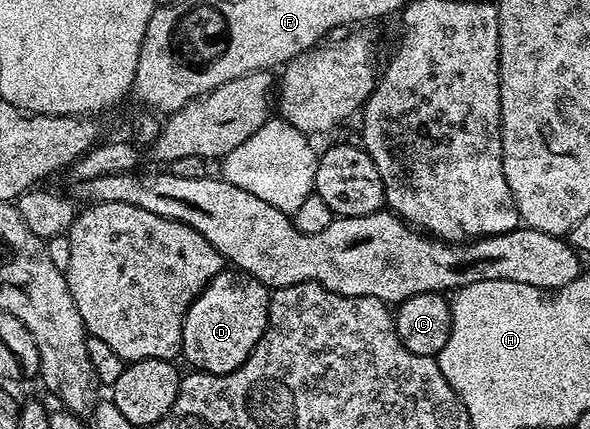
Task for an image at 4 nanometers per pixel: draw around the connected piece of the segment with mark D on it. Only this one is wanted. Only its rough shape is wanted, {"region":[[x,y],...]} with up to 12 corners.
{"region":[[240,271],[185,313],[181,353],[230,373],[269,322],[270,290]]}

